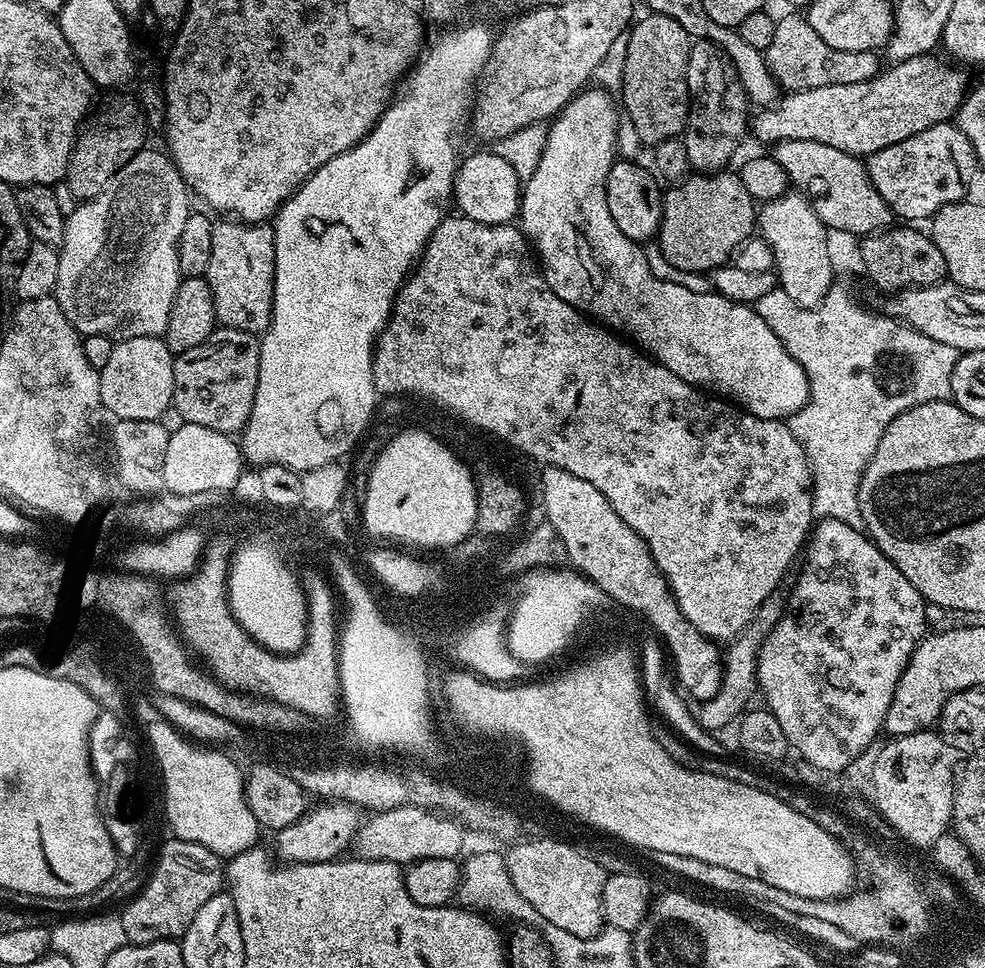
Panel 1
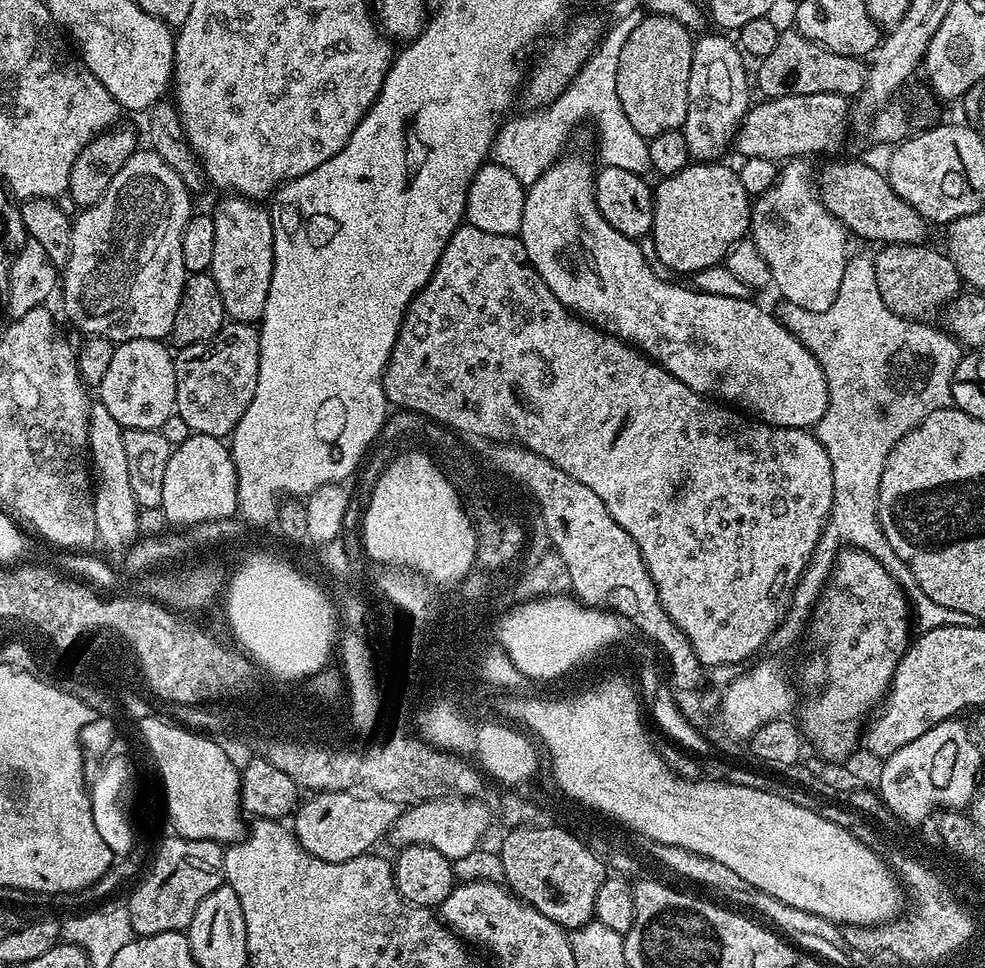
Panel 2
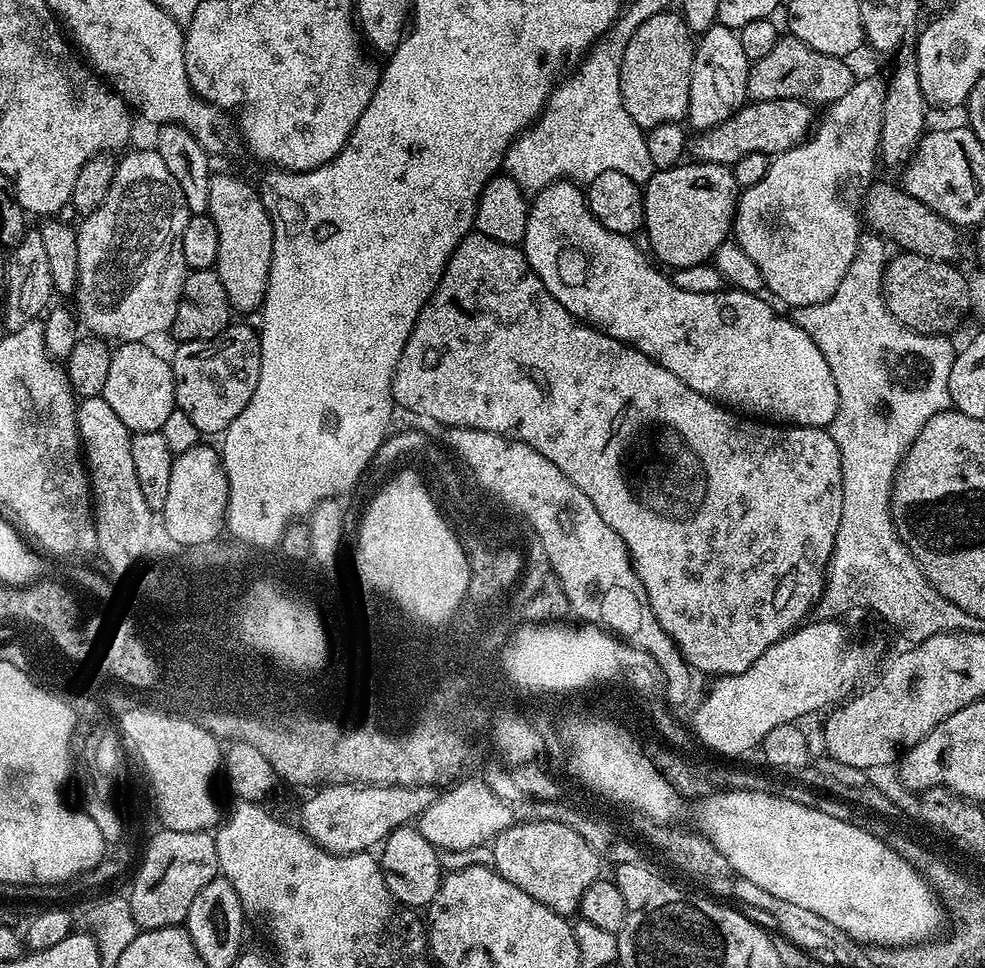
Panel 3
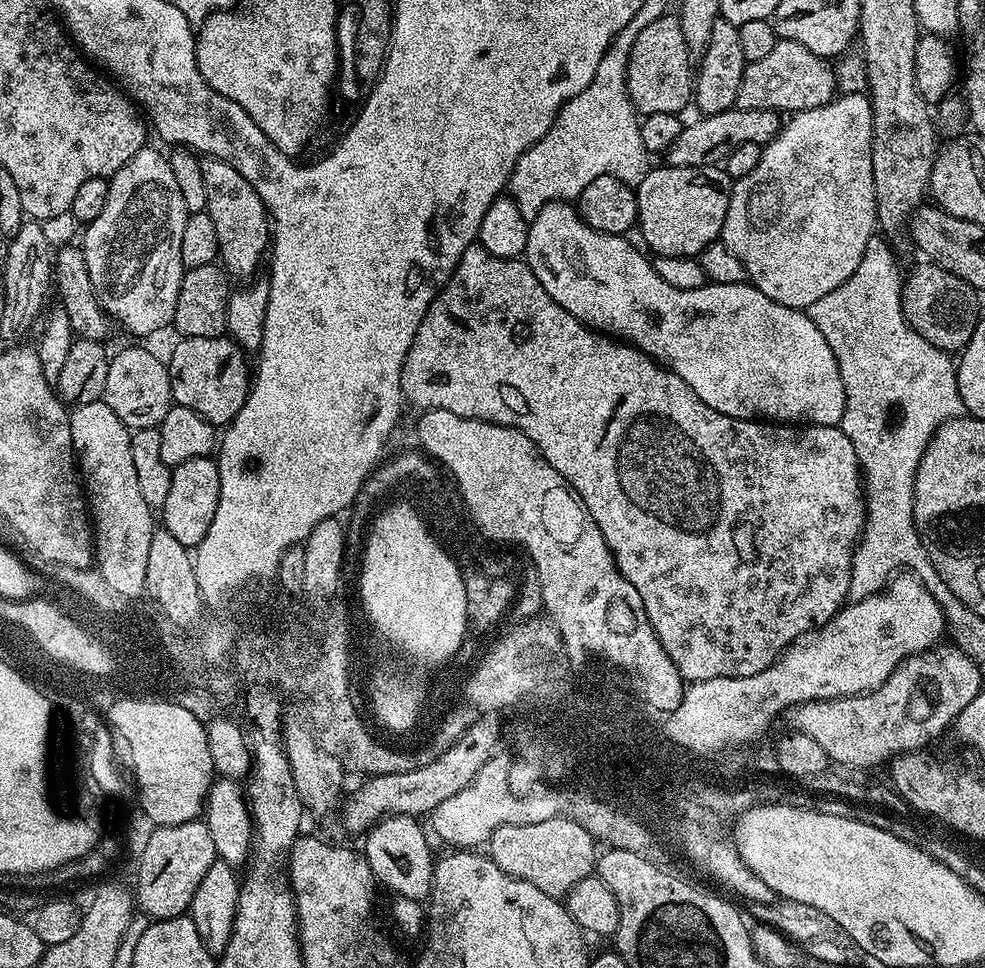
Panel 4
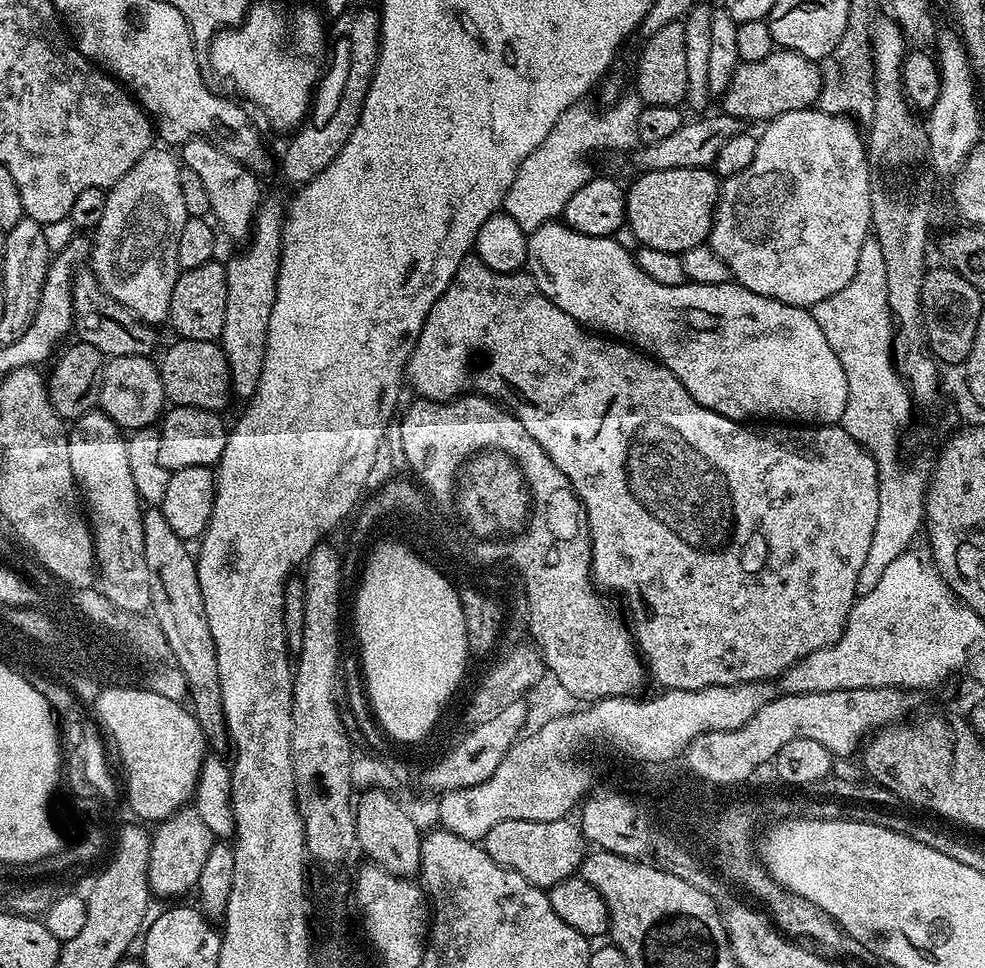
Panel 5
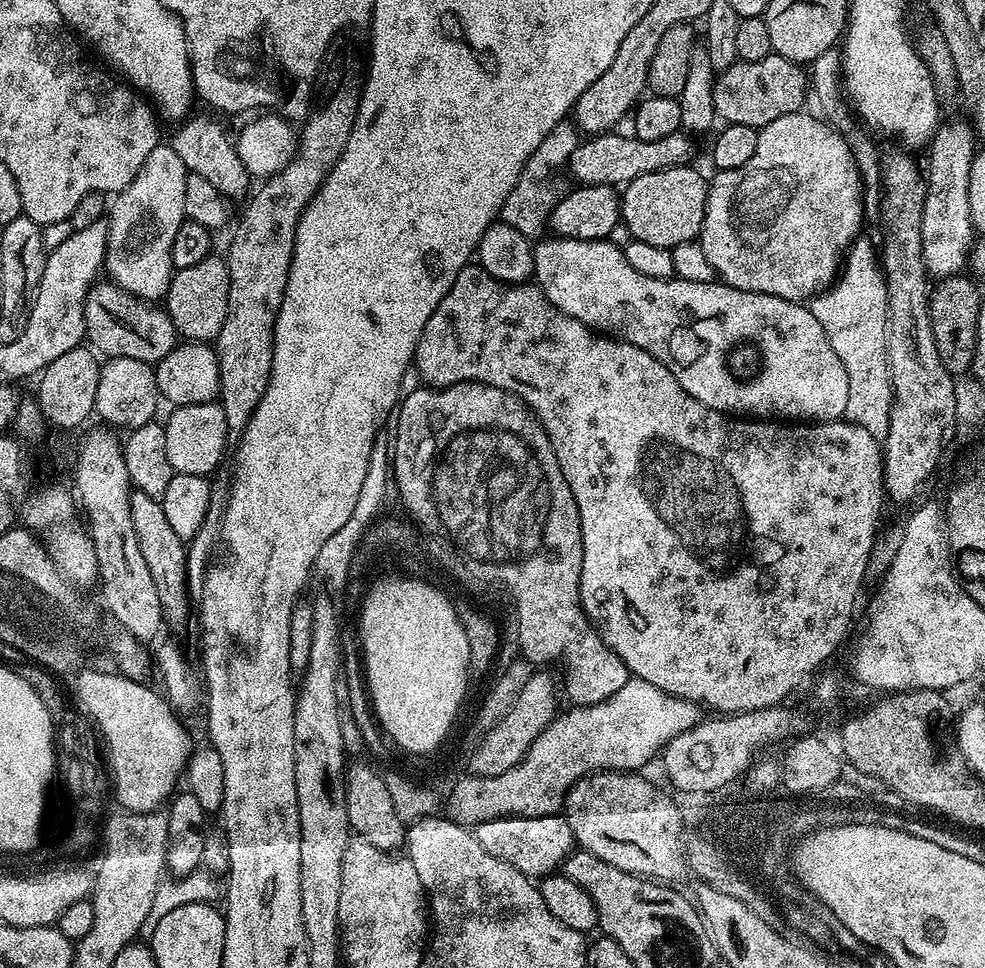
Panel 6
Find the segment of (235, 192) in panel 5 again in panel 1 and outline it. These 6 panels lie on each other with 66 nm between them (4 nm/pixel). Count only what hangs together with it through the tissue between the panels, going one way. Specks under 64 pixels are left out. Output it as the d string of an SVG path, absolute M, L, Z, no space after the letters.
M220 218L212 225L214 247L206 279L214 294L217 321L223 327L263 334L272 321L274 306L274 230L271 223L245 224L236 218Z

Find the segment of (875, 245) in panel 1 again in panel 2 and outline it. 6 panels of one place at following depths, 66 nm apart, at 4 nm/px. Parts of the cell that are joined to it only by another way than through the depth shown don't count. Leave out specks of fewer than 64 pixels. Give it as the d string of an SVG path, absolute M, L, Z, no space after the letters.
M931 243L918 244L886 244L879 249L880 253L874 256L874 278L878 282L878 294L882 294L882 302L894 314L898 314L903 320L927 321L941 311L949 300L956 299L962 288L962 281L958 270L954 266L951 256L947 251L931 248Z

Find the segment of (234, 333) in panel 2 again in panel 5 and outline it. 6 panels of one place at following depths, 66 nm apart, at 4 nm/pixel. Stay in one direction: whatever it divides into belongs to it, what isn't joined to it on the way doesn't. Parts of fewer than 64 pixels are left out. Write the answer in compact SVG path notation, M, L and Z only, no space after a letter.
M177 339L175 343L158 360L165 401L178 408L201 408L219 413L220 408L226 407L228 400L233 399L230 366L224 349L214 340Z

